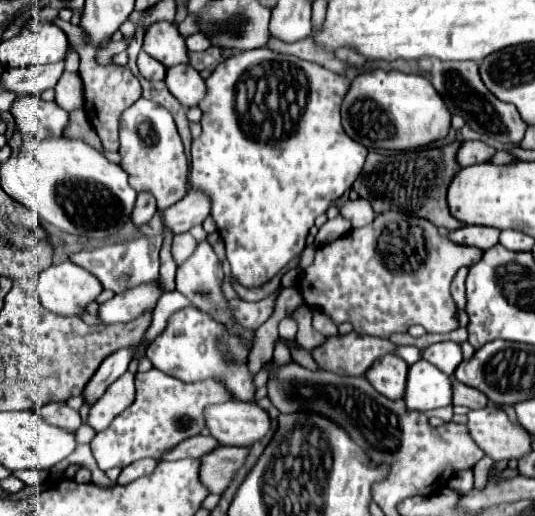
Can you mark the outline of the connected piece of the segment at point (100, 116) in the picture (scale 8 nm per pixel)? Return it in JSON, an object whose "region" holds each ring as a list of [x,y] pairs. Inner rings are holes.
{"region":[[[60,17],[54,23],[68,35],[70,45],[80,55],[80,77],[84,81],[84,99],[86,99],[84,109],[86,109],[86,115],[88,115],[90,123],[94,125],[94,129],[96,129],[96,133],[98,133],[98,137],[102,141],[104,151],[118,151],[118,147],[120,147],[120,141],[118,141],[118,121],[120,121],[122,111],[128,109],[134,101],[140,99],[140,95],[142,95],[140,81],[132,75],[132,71],[128,67],[122,67],[122,65],[116,65],[116,63],[100,65],[96,61],[98,47],[92,47],[88,43],[88,33],[82,27],[66,23]]]}

